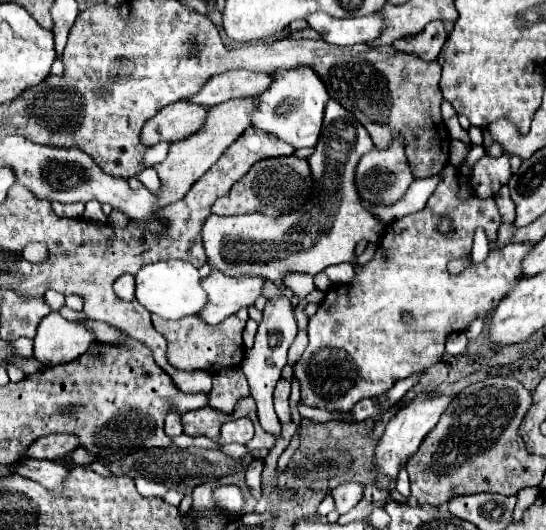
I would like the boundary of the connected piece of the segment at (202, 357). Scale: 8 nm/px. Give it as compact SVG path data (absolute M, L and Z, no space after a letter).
M156 314L152 316L154 328L164 334L168 342L168 362L180 370L206 370L208 374L218 374L220 370L236 370L244 360L244 344L242 344L242 330L246 322L238 320L236 316L226 318L216 326L204 324L198 316L188 316L180 320L164 320Z

